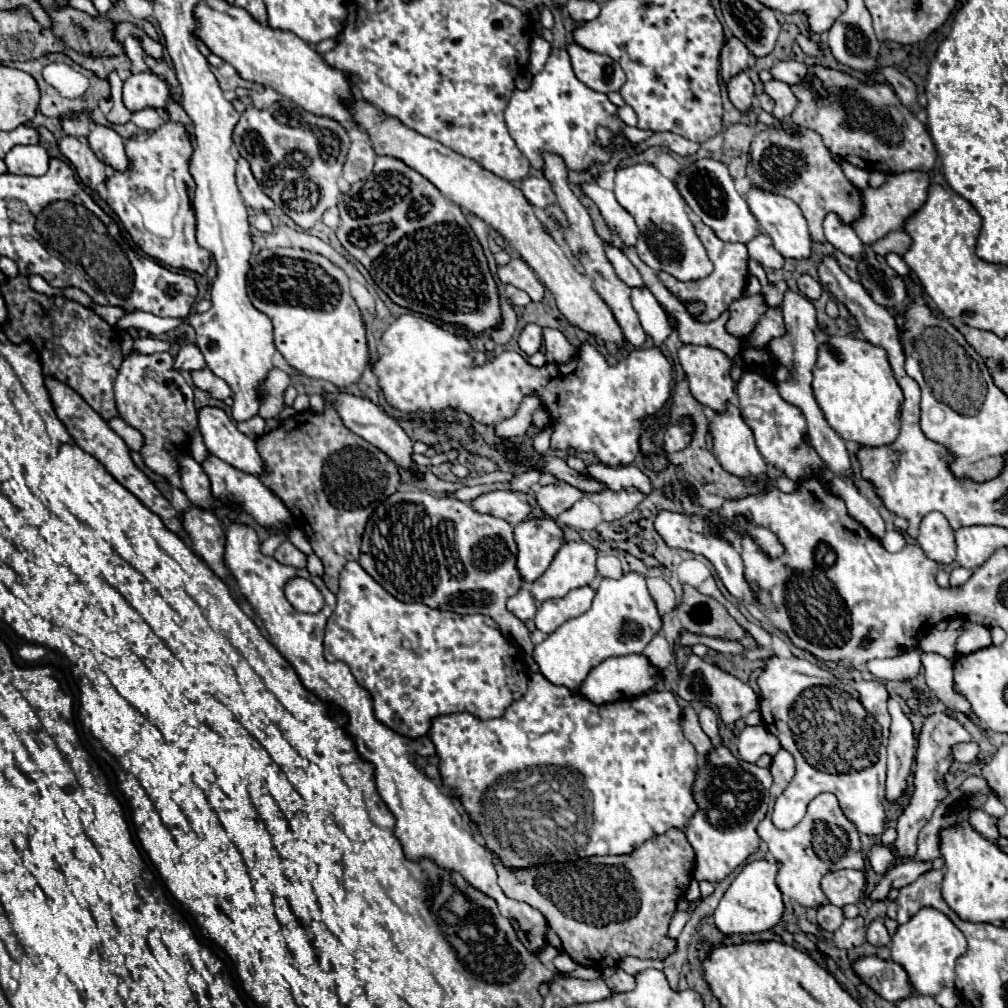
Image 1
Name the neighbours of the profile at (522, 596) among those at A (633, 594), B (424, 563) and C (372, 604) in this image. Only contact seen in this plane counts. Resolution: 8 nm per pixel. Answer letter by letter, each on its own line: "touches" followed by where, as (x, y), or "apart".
A: apart
B: touches (512, 612)
C: apart

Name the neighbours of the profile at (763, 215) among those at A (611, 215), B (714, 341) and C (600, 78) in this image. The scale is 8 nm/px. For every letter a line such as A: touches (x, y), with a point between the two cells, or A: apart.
A: apart
B: apart
C: apart

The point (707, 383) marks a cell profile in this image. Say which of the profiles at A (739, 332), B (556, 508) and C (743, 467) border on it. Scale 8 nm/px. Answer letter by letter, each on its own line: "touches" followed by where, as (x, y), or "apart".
A: apart
B: apart
C: touches (724, 406)

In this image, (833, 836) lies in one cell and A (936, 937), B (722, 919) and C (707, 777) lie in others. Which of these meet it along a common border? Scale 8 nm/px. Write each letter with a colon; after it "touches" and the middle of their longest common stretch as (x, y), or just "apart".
A: apart
B: touches (776, 874)
C: touches (758, 824)

